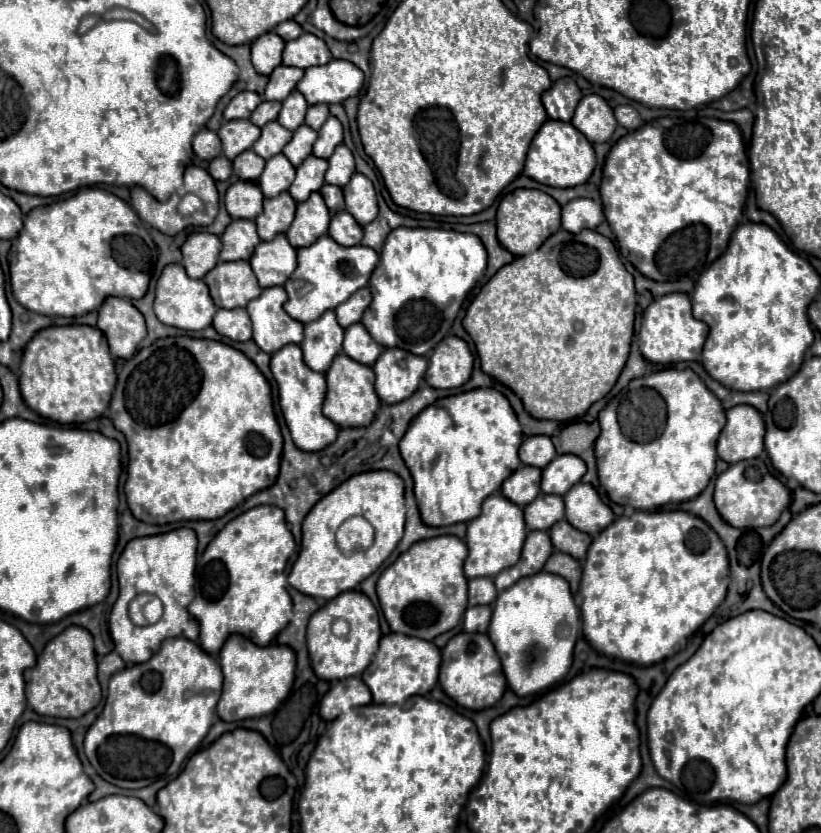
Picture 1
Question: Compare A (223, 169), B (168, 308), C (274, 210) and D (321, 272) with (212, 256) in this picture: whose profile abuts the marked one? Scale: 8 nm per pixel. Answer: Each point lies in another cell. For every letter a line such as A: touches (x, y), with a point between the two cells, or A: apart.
A: apart
B: touches (188, 274)
C: apart
D: apart

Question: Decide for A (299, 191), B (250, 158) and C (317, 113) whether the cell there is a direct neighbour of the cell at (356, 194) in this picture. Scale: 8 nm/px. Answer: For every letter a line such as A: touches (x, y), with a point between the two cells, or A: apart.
A: apart
B: apart
C: apart

